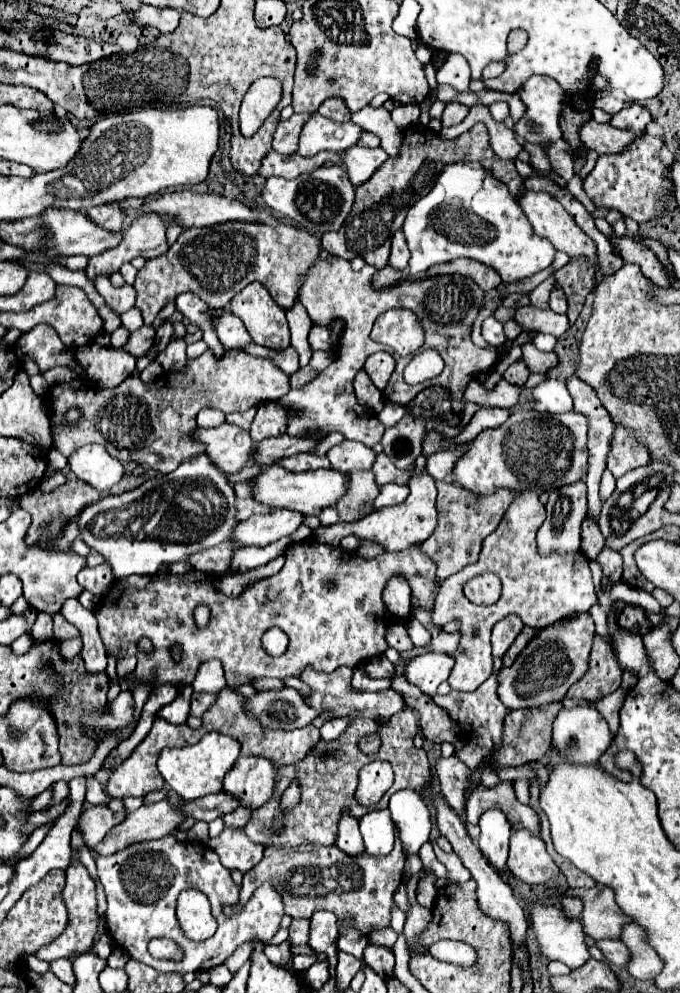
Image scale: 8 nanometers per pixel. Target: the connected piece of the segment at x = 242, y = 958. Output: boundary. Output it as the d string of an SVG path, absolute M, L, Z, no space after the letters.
M250 941L245 942L236 949L233 955L225 960L224 965L231 973L235 974L248 961L251 953L252 943Z

